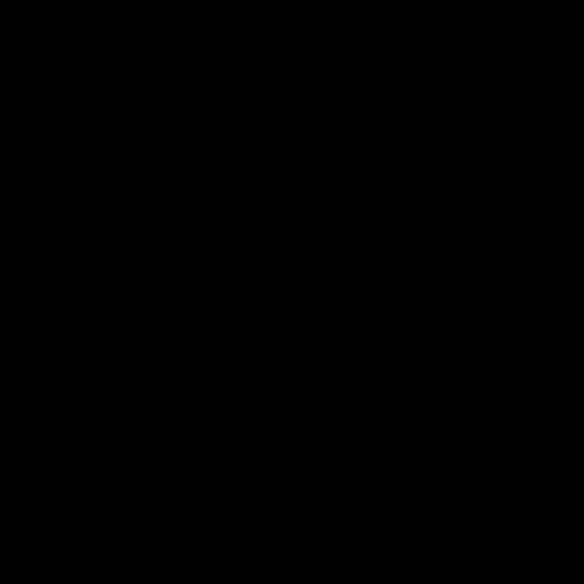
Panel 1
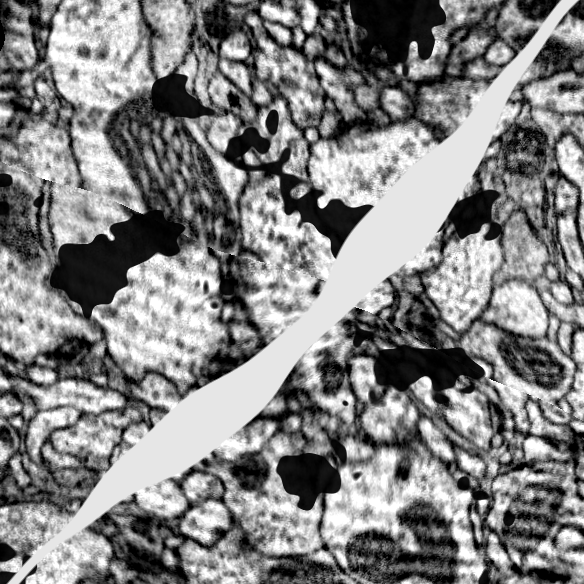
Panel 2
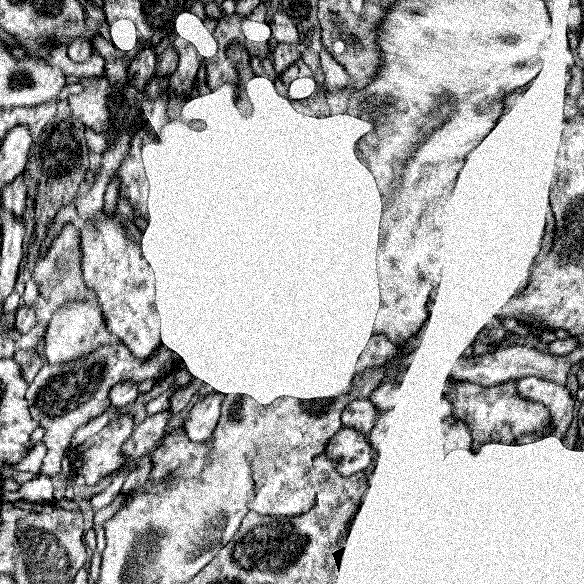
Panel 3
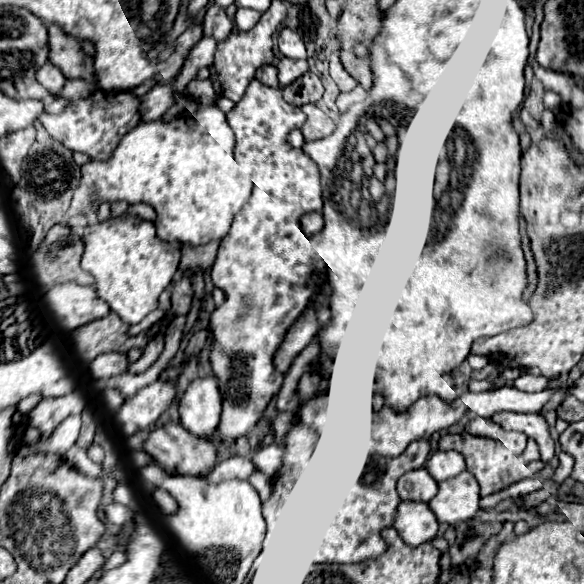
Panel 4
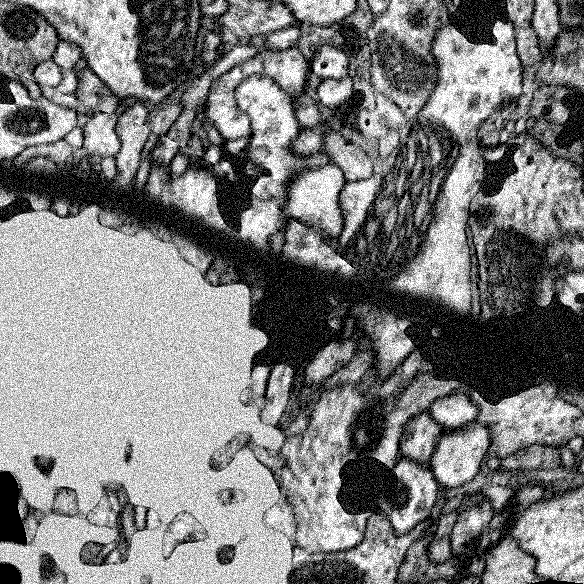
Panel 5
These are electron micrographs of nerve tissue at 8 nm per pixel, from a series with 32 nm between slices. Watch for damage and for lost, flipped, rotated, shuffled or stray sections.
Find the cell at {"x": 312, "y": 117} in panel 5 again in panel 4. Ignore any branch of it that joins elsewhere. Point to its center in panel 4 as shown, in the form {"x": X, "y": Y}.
{"x": 269, "y": 76}

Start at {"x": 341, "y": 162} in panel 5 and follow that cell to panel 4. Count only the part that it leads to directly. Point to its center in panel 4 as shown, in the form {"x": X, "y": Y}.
{"x": 320, "y": 122}

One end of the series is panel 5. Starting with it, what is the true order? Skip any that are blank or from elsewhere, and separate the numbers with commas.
5, 3, 2, 4

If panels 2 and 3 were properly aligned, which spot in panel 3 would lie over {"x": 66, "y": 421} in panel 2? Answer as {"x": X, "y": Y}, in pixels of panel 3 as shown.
{"x": 530, "y": 393}

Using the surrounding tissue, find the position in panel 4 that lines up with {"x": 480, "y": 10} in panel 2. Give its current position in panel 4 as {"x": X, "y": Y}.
{"x": 64, "y": 29}

